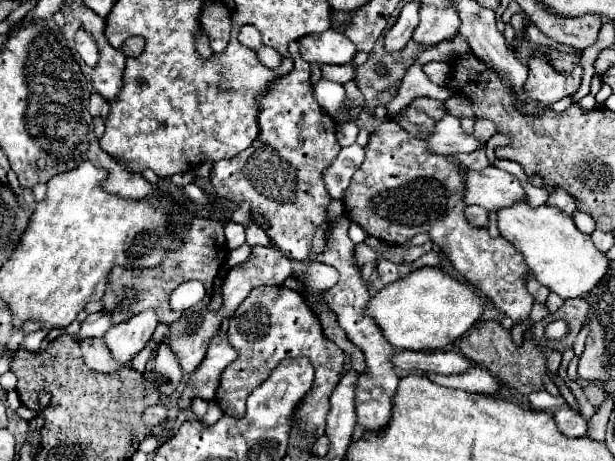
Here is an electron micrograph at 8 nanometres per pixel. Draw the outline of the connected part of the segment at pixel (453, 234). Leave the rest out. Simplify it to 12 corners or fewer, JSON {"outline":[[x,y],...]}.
{"outline":[[382,120],[344,192],[386,244],[430,234],[526,324],[524,258],[464,218],[464,174]]}

